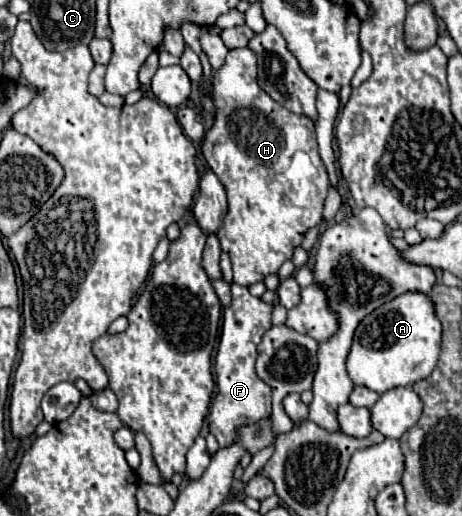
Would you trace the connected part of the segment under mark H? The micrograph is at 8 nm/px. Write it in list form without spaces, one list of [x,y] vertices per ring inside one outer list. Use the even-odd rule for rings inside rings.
[[[249,47],[231,49],[223,67],[213,73],[211,99],[217,109],[211,129],[201,141],[203,157],[227,191],[229,209],[217,237],[221,251],[225,251],[233,265],[233,281],[249,287],[277,273],[281,263],[293,257],[293,249],[301,245],[307,229],[317,227],[323,219],[323,201],[327,197],[329,177],[317,151],[315,127],[311,117],[287,111],[281,103],[271,99],[257,83],[257,57]]]

